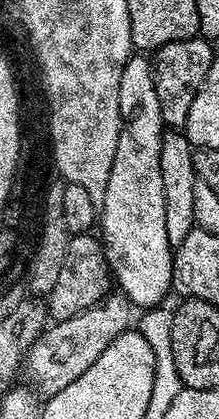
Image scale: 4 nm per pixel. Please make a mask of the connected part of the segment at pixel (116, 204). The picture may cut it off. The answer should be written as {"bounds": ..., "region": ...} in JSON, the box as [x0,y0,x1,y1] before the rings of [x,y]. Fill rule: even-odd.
{"bounds":[99,56,174,309],"region":[[[130,56],[127,64],[123,68],[123,76],[119,76],[119,112],[121,113],[121,131],[119,132],[119,148],[115,148],[115,164],[111,164],[111,177],[107,179],[107,196],[105,201],[99,206],[99,231],[105,247],[105,255],[109,261],[111,278],[119,285],[120,293],[124,294],[134,306],[141,306],[140,309],[152,309],[160,305],[165,298],[165,293],[170,293],[173,285],[173,252],[174,247],[169,245],[167,240],[167,223],[163,221],[163,175],[159,173],[159,148],[161,147],[161,135],[163,133],[163,123],[159,112],[159,96],[155,96],[155,80],[151,62],[145,56]]]}

